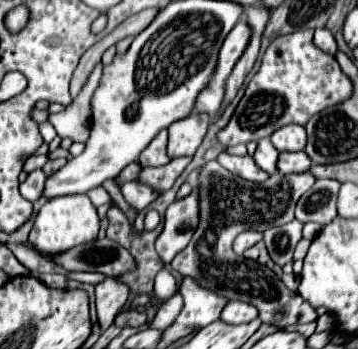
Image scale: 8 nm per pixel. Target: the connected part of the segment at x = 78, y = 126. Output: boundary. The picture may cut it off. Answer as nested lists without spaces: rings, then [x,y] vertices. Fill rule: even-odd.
[[[102,61],[96,63],[92,73],[88,75],[78,99],[74,99],[64,111],[50,114],[48,121],[56,127],[60,137],[70,137],[72,141],[86,141],[88,139],[88,117],[90,117],[90,97],[94,87],[98,87],[102,75]]]

